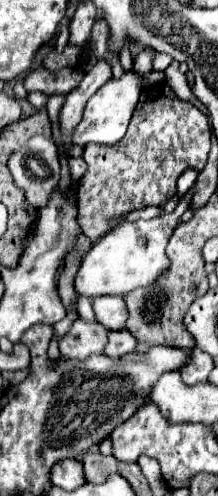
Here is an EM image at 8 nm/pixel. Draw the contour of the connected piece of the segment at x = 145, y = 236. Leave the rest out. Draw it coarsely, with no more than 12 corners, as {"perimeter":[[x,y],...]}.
{"perimeter":[[169,214],[121,222],[79,264],[75,292],[123,296],[169,268]]}

